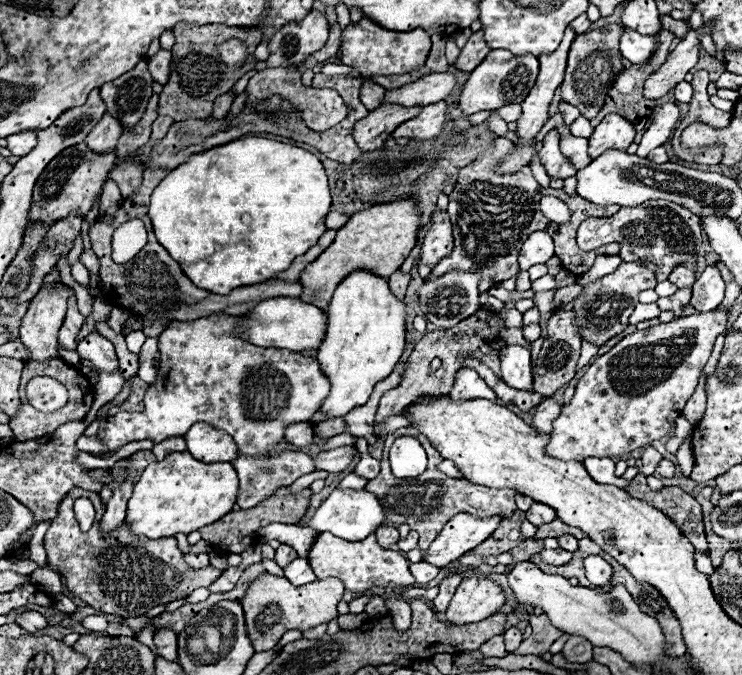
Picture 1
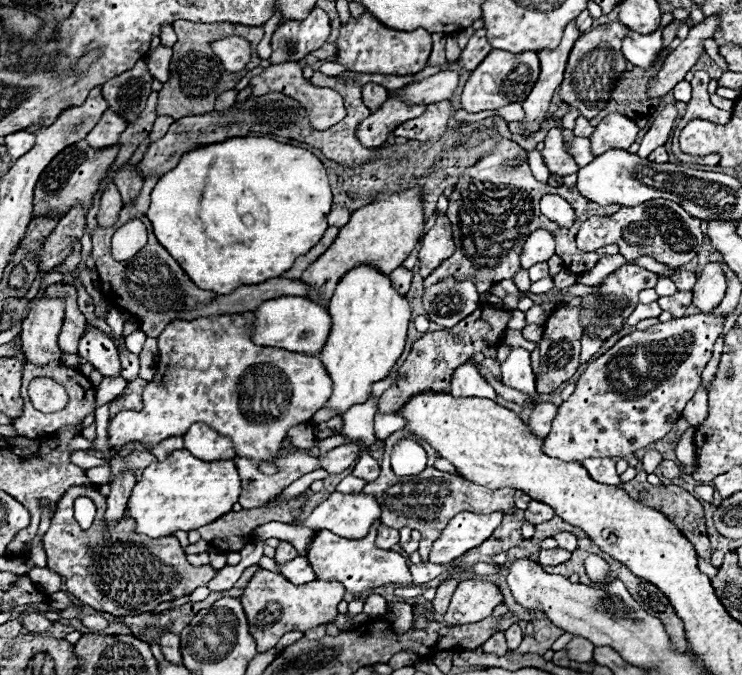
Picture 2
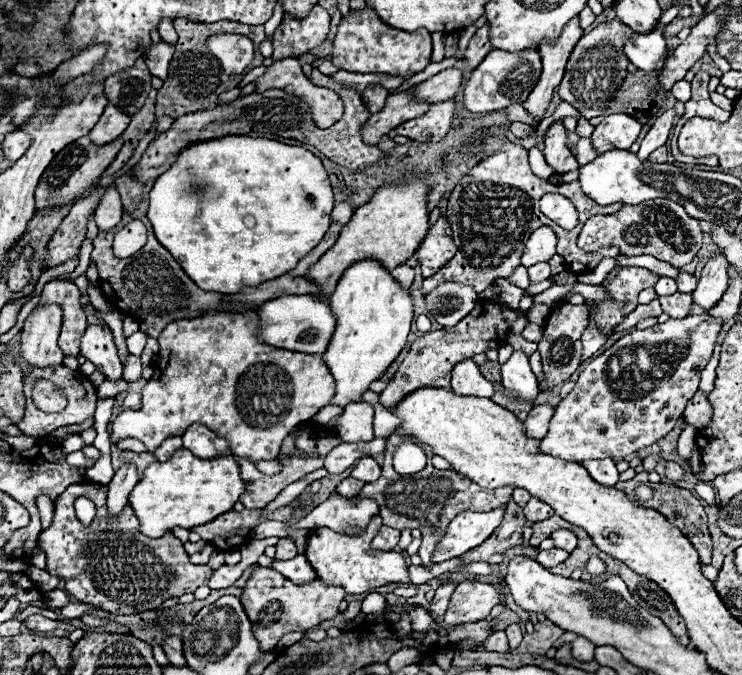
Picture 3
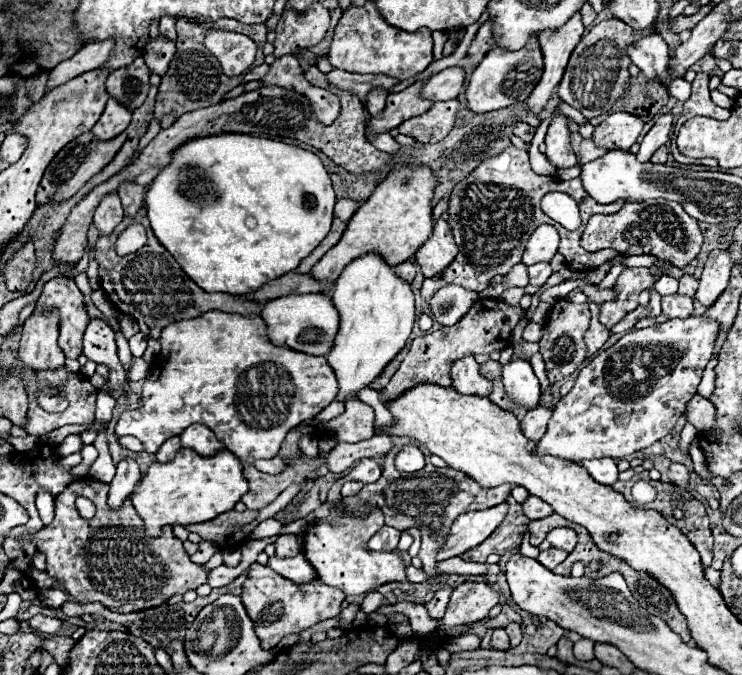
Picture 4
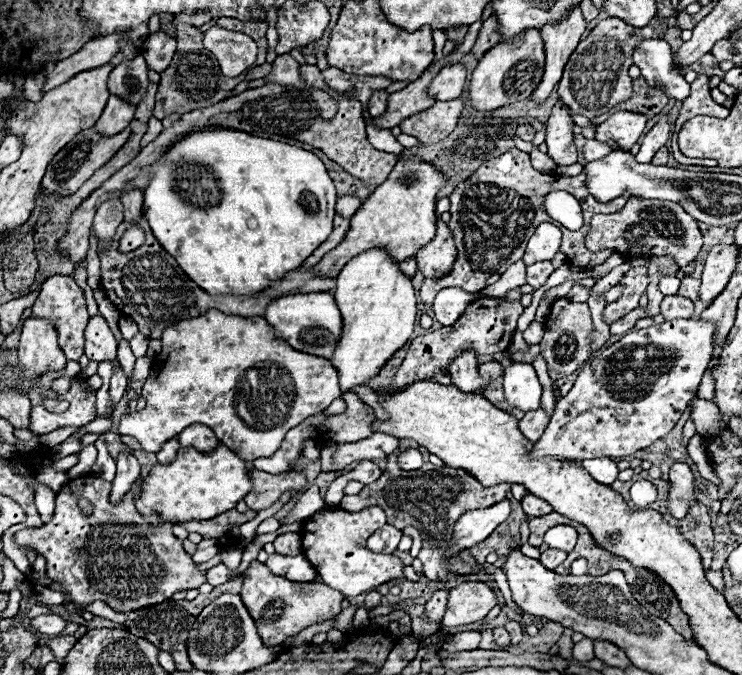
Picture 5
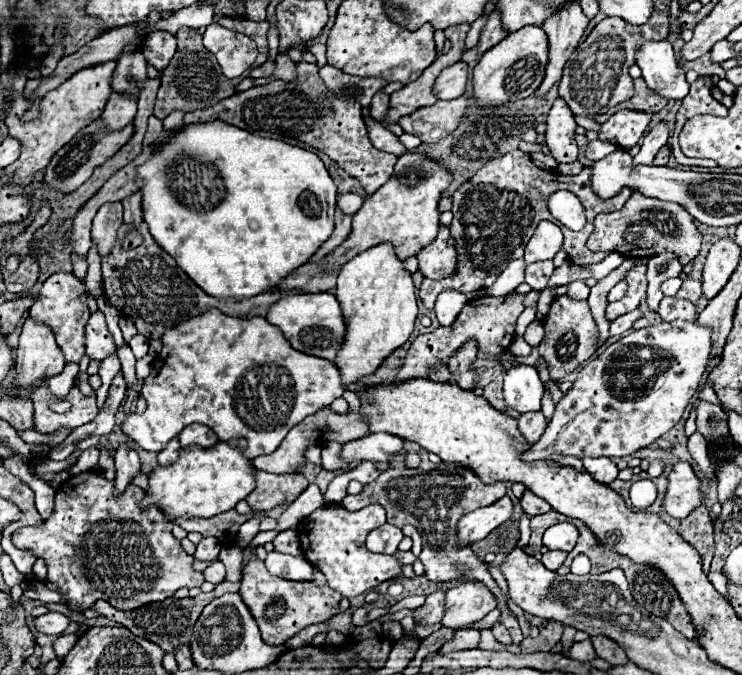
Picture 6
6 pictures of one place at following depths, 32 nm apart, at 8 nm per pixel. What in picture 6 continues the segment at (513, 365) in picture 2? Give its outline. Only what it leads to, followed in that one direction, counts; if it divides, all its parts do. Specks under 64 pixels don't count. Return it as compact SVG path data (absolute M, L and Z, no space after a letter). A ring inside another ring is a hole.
M514 366L504 376L504 400L518 412L538 412L542 408L544 384L534 366Z

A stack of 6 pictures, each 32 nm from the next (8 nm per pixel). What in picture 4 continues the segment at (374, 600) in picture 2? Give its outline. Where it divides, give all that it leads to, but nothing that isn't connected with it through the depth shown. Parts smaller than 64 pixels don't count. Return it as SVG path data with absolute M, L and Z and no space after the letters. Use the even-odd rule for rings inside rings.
M370 592L370 594L366 594L366 598L364 598L364 602L362 602L362 610L364 610L366 614L376 612L376 610L382 606L382 600L384 600L384 596L382 596L380 592Z

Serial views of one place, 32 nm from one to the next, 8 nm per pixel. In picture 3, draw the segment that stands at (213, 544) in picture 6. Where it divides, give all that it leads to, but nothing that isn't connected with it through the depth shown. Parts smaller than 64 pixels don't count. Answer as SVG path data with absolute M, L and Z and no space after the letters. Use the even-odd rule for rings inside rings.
M206 542L200 552L196 552L196 554L190 556L190 562L194 562L194 564L206 564L210 560L210 554L212 552L214 552L214 546L210 542Z

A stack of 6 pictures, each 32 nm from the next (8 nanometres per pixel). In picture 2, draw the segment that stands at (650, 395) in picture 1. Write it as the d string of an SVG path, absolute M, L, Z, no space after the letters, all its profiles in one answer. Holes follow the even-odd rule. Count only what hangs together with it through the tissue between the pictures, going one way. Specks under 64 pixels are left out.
M692 314L692 316L684 316L684 318L672 318L668 322L662 322L662 324L656 324L656 326L650 326L648 330L636 330L624 338L620 338L608 352L604 352L602 356L598 356L596 360L592 360L588 364L588 368L580 374L578 382L576 382L576 390L570 394L568 400L564 400L560 406L558 406L558 414L554 416L552 420L552 430L550 434L544 438L544 444L542 444L542 452L548 454L548 456L554 456L554 458L562 458L562 460L570 460L570 462L582 462L586 458L624 458L628 454L634 454L636 450L640 448L646 448L650 444L654 444L656 440L664 438L676 424L676 420L682 416L682 410L686 406L686 402L694 396L694 392L698 390L700 386L700 374L704 370L704 366L708 364L710 356L712 356L712 348L714 348L714 342L716 338L722 334L722 328L724 328L724 318L722 316L714 316L714 314Z

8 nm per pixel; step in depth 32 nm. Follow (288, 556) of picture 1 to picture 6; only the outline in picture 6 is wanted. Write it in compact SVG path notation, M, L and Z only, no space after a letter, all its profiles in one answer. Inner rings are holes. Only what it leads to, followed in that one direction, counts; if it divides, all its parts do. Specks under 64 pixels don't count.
M296 530L278 532L278 534L274 536L272 544L274 544L274 550L276 550L276 552L290 554L290 556L300 556L300 554L302 554L300 542L298 542L298 532L296 532Z

